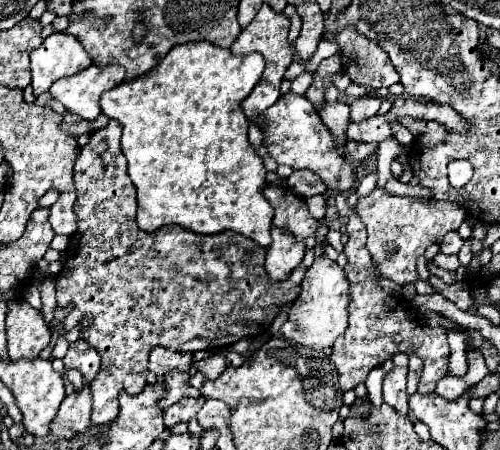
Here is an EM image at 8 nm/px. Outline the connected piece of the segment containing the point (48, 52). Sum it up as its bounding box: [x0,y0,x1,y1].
[31,32,91,96]

